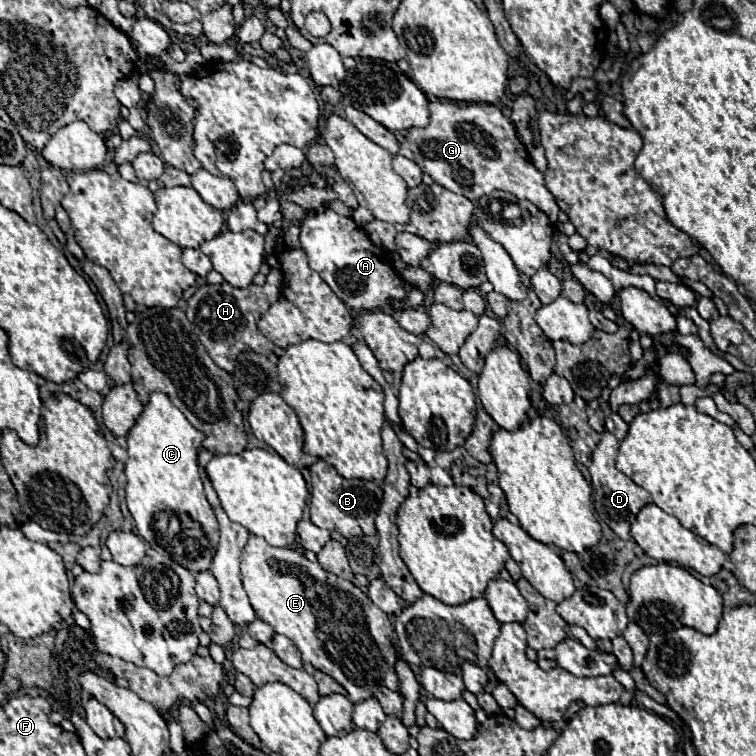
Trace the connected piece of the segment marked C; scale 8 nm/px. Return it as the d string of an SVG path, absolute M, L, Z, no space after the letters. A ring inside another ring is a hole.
M154 392L128 434L128 462L124 470L128 476L126 502L140 536L154 550L166 550L190 572L210 568L220 538L218 522L206 500L196 464L202 440L204 434L186 420L170 398L162 392ZM182 514L188 516L190 522L180 520Z

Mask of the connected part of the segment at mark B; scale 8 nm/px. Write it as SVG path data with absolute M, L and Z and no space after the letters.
M318 460L310 466L312 476L312 500L310 500L310 518L318 528L336 530L344 538L376 534L374 518L378 514L378 506L382 502L382 488L376 482L362 480L346 480L342 478L334 466L324 460Z

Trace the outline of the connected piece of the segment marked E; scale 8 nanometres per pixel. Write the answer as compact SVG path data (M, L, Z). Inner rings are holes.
M250 534L248 544L242 552L242 586L250 598L250 604L258 618L274 628L274 632L288 636L306 664L312 664L320 672L332 676L344 690L346 698L352 704L372 698L378 688L400 690L394 664L398 660L398 648L394 646L394 628L388 616L370 602L370 598L354 586L350 580L338 578L336 574L326 572L318 562L306 560L304 554L294 552L292 548L274 548L264 538Z

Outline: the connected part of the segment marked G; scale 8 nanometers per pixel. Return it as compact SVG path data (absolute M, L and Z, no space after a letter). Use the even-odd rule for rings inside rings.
M434 100L430 104L430 124L424 128L410 128L404 136L404 142L400 144L400 154L416 162L424 174L430 174L432 180L456 194L466 196L468 200L476 202L480 196L490 194L494 190L504 190L514 194L516 198L530 200L534 206L538 206L552 222L554 234L552 240L560 248L564 260L568 264L584 264L592 270L602 272L606 278L612 280L616 290L636 286L646 290L652 298L666 306L675 317L678 308L671 302L654 294L654 278L650 276L632 276L624 270L614 268L604 256L596 254L596 260L582 260L580 252L574 252L564 236L562 222L558 220L558 204L554 202L554 196L544 184L542 172L534 166L532 158L528 156L526 146L522 146L520 138L516 136L516 130L512 122L496 108L494 104L454 104L450 100Z

